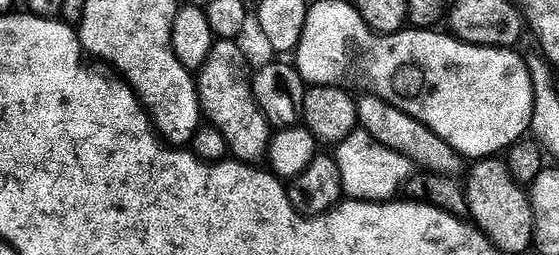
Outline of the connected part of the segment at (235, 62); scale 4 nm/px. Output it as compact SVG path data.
M217 40L213 44L206 63L198 71L196 91L200 94L201 114L226 139L229 154L245 165L255 166L267 158L274 130L254 99L248 61L238 46L236 41Z

